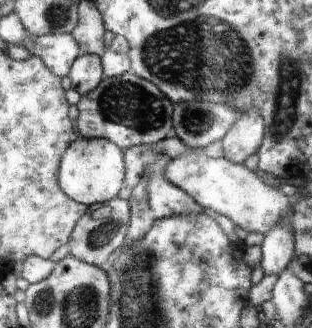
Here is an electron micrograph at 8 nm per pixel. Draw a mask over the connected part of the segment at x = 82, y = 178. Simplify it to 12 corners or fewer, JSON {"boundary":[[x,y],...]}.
{"boundary":[[78,135],[62,157],[60,189],[91,207],[117,199],[119,146]]}

